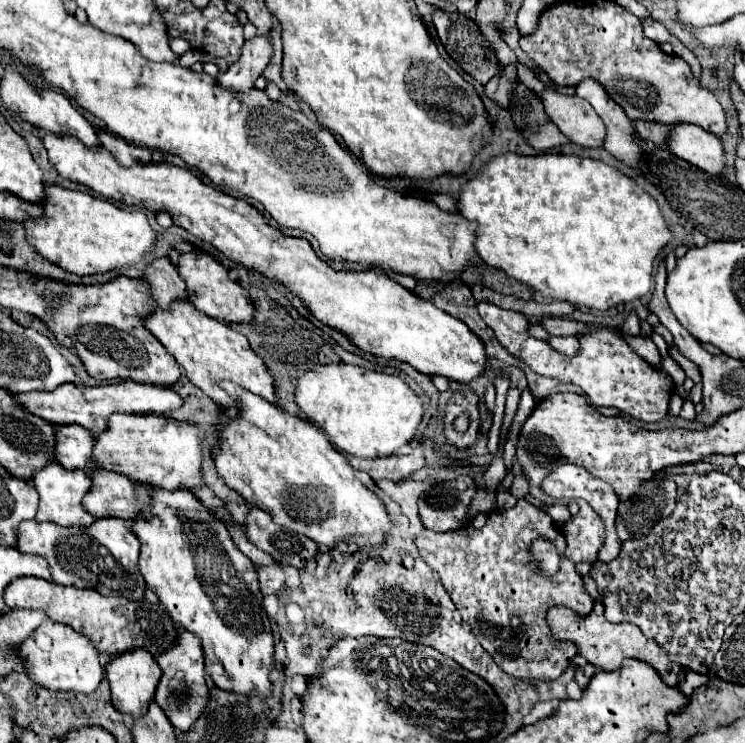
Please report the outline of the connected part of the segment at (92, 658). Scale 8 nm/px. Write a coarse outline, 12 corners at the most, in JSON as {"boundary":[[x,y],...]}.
{"boundary":[[46,621],[20,655],[32,681],[92,693],[104,677],[98,647]]}

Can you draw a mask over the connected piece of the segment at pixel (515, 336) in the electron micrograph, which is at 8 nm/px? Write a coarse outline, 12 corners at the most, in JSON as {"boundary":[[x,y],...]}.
{"boundary":[[480,301],[480,317],[532,371],[574,383],[596,407],[642,421],[668,413],[672,379],[610,327],[574,357]]}

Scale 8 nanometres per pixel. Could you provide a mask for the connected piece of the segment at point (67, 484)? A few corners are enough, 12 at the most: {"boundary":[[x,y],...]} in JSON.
{"boundary":[[60,463],[36,473],[36,521],[90,527],[86,473]]}

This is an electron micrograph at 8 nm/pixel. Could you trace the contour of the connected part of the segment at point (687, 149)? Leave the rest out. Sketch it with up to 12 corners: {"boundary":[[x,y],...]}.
{"boundary":[[676,125],[668,149],[710,175],[728,169],[720,137]]}

